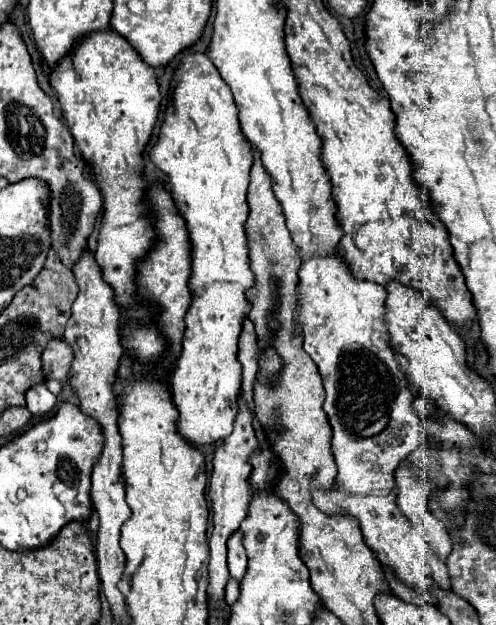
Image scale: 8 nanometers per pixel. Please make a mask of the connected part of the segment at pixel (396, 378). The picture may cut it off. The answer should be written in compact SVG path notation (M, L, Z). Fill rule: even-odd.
M338 252L334 256L314 256L312 260L302 262L298 278L300 278L298 326L302 328L304 350L316 362L320 376L324 380L324 388L326 388L324 410L334 430L332 450L334 450L334 460L338 464L334 490L332 492L314 490L312 492L314 504L324 512L336 512L338 508L342 508L350 516L358 518L364 540L376 552L380 564L394 568L394 572L404 584L416 588L418 592L424 592L434 582L432 572L430 572L430 566L424 562L418 562L414 554L414 548L410 542L412 524L396 506L396 484L392 478L400 460L408 458L416 448L420 448L420 444L424 442L420 438L424 436L424 430L422 430L422 420L412 410L412 402L416 394L408 390L408 382L404 374L400 372L398 362L394 360L392 348L388 346L388 332L382 320L386 288L370 280L358 280L354 272L350 270L348 262Z

